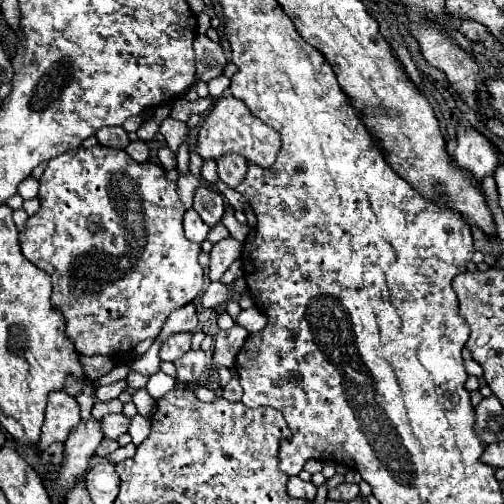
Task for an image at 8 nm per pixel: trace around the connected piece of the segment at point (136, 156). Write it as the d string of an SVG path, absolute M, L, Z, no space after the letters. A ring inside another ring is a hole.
M143 140L131 142L125 152L127 152L133 160L137 160L137 162L146 162L149 158L149 147Z

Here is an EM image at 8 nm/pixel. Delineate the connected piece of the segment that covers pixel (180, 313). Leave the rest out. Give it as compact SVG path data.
M191 302L187 306L175 310L167 318L167 322L165 322L165 326L163 326L161 334L159 334L159 342L165 342L169 336L179 334L179 332L195 332L197 324L199 322L197 322L197 314L195 314L195 304Z

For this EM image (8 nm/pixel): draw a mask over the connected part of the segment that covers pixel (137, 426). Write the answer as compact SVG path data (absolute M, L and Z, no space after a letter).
M133 416L129 418L129 434L133 436L133 444L141 444L149 436L149 418L143 416Z

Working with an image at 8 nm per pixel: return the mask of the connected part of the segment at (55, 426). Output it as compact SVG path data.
M55 390L49 394L43 432L37 442L37 450L43 452L53 442L65 442L71 430L81 422L79 404L73 396L63 390Z

